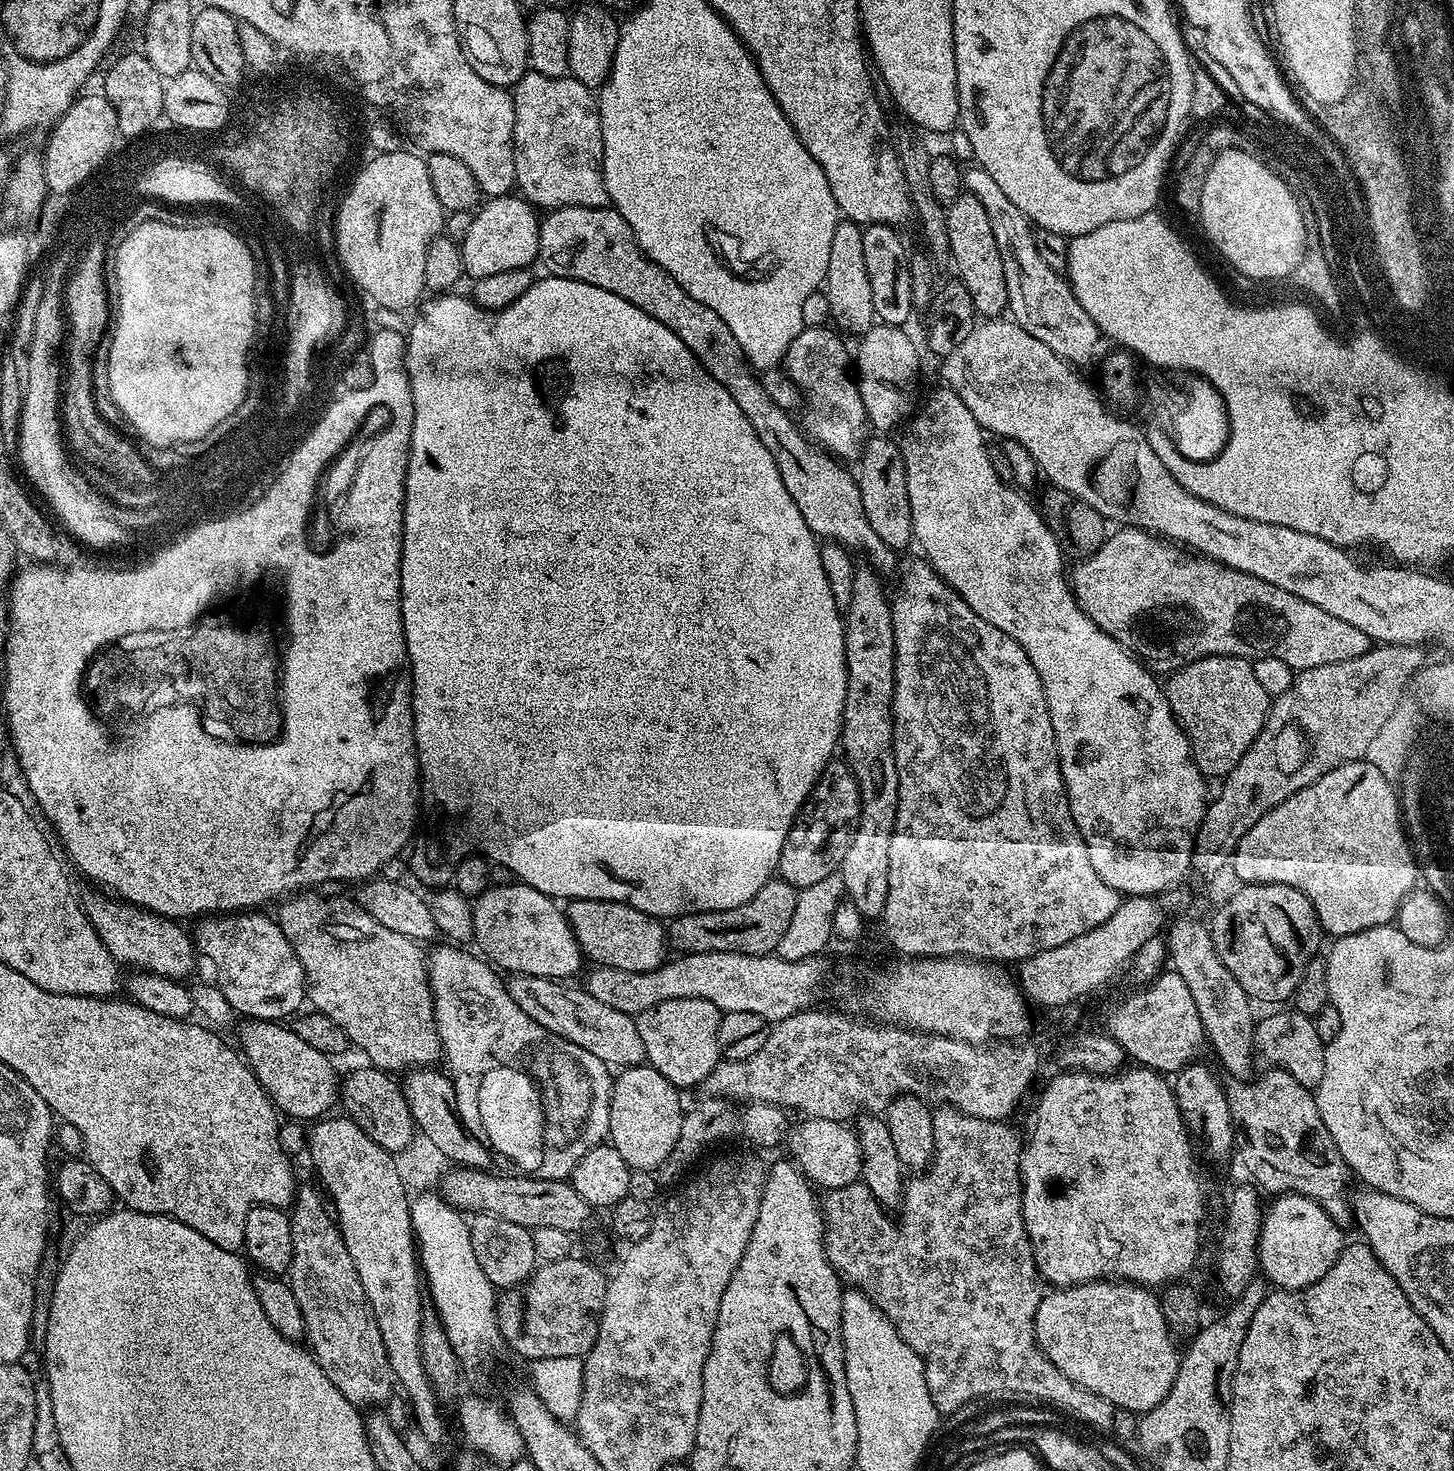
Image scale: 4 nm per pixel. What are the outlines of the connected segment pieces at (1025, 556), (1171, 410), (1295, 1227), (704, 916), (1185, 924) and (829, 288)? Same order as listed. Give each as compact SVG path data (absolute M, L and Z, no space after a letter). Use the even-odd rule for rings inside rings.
M940 386L940 389L929 398L928 401L919 405L918 411L907 421L906 427L903 429L904 440L899 441L900 453L902 458L906 462L906 486L908 487L908 493L910 494L910 510L912 511L912 535L915 543L920 543L923 559L927 560L931 564L935 572L944 579L951 588L956 589L956 593L963 598L964 601L970 606L970 610L974 610L974 614L978 614L978 618L983 620L989 620L994 626L998 626L998 630L1002 630L1006 634L1010 634L1010 638L1014 638L1022 646L1022 650L1026 650L1028 660L1034 666L1034 670L1038 670L1038 674L1042 678L1042 686L1044 687L1044 697L1046 698L1046 706L1050 710L1050 722L1054 726L1054 738L1056 739L1056 745L1058 746L1058 758L1060 759L1060 769L1062 770L1062 778L1064 779L1064 789L1068 795L1068 805L1070 806L1070 814L1074 818L1074 822L1078 826L1078 830L1082 834L1082 838L1086 842L1088 847L1088 853L1090 854L1090 863L1094 866L1094 871L1098 873L1098 878L1102 878L1102 882L1106 882L1106 886L1110 886L1113 890L1123 894L1125 897L1130 896L1155 896L1159 897L1161 894L1177 887L1181 883L1180 880L1187 873L1189 874L1192 867L1192 854L1193 854L1193 837L1194 833L1199 830L1200 824L1203 822L1203 816L1206 805L1210 800L1210 793L1208 794L1208 788L1206 785L1206 778L1198 770L1198 766L1192 761L1192 745L1188 743L1188 735L1184 733L1184 729L1180 727L1179 720L1176 719L1172 708L1168 704L1168 698L1165 689L1162 687L1155 675L1137 657L1133 656L1128 649L1122 647L1115 638L1110 634L1106 634L1103 630L1095 624L1092 619L1089 618L1085 612L1080 609L1076 596L1072 592L1072 586L1069 577L1066 575L1066 568L1064 572L1064 560L1066 561L1065 553L1062 551L1060 543L1056 540L1056 535L1051 532L1046 526L1043 516L1040 514L1039 507L1035 503L1032 504L1023 496L1023 491L1017 490L1012 484L1004 484L1000 477L994 474L994 469L990 464L990 458L987 457L987 444L986 433L983 428L980 427L980 423L974 418L974 414L970 414L970 410L966 410L966 402L962 402L962 398L958 398L958 394L954 394L954 390L947 386Z
M1179 370L1163 373L1154 386L1154 412L1165 437L1188 461L1204 463L1220 456L1229 440L1229 416L1220 392L1204 376Z
M1297 1192L1280 1194L1273 1200L1276 1201L1267 1205L1262 1230L1260 1231L1260 1262L1258 1268L1263 1279L1269 1285L1280 1290L1293 1292L1299 1288L1310 1286L1323 1278L1326 1270L1330 1270L1330 1266L1334 1266L1334 1262L1338 1262L1340 1252L1344 1249L1346 1243L1346 1237L1340 1233L1343 1232L1341 1225L1336 1224L1334 1218L1330 1218L1330 1214L1326 1214L1326 1210L1322 1210L1322 1206L1318 1206L1318 1202L1314 1202L1305 1196L1299 1196Z
M779 878L769 880L750 902L717 912L691 912L675 917L667 925L668 943L677 953L741 952L770 956L777 951L794 915L798 890ZM672 924L672 925L671 925ZM677 948L677 949L676 949Z
M1176 920L1167 925L1168 956L1172 959L1171 971L1180 975L1186 982L1190 994L1194 998L1194 1006L1198 1006L1198 1014L1202 1018L1204 1035L1210 1048L1216 1051L1220 1059L1219 1067L1229 1073L1231 1079L1251 1081L1252 1060L1256 1042L1256 1024L1252 1020L1253 1001L1238 986L1234 974L1226 970L1222 958L1218 958L1218 950L1212 941L1212 934L1207 923L1199 924L1196 920Z
M841 219L835 228L833 245L830 246L830 261L827 267L827 278L824 291L830 304L829 319L843 333L861 335L867 332L875 323L873 298L869 274L866 271L866 260L863 257L861 225L851 220Z

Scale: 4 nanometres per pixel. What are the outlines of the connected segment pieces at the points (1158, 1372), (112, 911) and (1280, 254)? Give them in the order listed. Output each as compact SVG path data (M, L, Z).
M1091 1280L1041 1295L1036 1341L1066 1378L1133 1414L1158 1406L1180 1369L1182 1352L1176 1349L1178 1340L1162 1314L1159 1295L1142 1284Z
M92 896L86 900L88 919L100 936L106 950L121 965L129 964L132 970L153 972L171 980L187 981L196 968L198 953L191 935L179 928L175 919L157 916L146 908L138 908L128 902L107 900L104 896Z
M1244 148L1219 152L1214 158L1210 174L1206 174L1206 186L1202 186L1198 219L1209 242L1249 281L1254 281L1258 276L1279 275L1299 260L1300 248L1303 247L1303 228L1297 202L1282 178L1268 175L1255 160L1249 160Z

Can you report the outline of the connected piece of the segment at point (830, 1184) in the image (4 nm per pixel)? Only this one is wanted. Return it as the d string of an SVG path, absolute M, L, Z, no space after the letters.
M804 1118L799 1122L801 1123L800 1128L793 1127L790 1132L790 1144L792 1140L790 1156L798 1165L800 1171L812 1181L813 1185L824 1190L831 1190L842 1186L850 1186L861 1179L864 1171L862 1150L855 1131L847 1123L839 1120L813 1120L811 1118Z

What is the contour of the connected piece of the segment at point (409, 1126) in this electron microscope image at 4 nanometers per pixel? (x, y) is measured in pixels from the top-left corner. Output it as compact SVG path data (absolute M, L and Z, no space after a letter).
M363 1066L357 1072L352 1072L348 1077L343 1077L342 1087L338 1096L344 1100L343 1111L349 1120L366 1130L382 1150L396 1153L410 1145L414 1135L414 1125L410 1106L404 1097L404 1089L401 1081L395 1075L382 1071L380 1068Z

